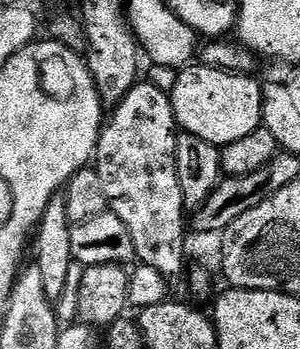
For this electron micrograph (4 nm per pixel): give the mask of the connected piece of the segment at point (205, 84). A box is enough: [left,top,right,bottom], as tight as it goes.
[169,63,262,147]

